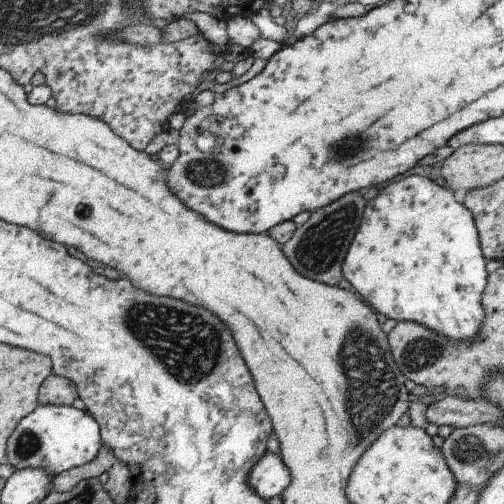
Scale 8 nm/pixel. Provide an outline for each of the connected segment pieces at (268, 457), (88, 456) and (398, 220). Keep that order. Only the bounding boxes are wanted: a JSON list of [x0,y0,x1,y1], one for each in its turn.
[[247,452,289,500],[4,404,101,476],[340,176,488,342]]

